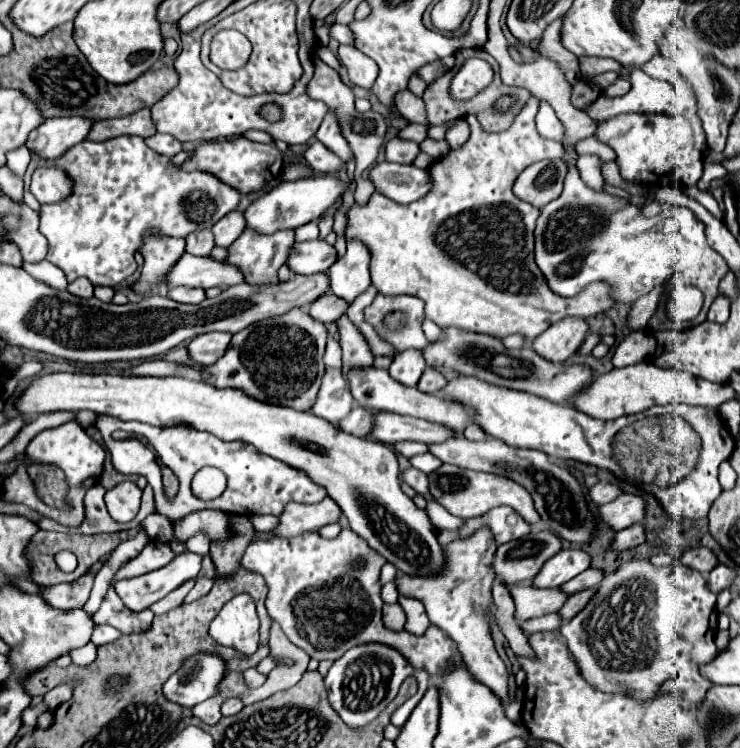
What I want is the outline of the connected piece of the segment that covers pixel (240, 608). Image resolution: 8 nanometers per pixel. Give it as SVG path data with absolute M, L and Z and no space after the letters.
M242 593L224 603L208 629L210 637L232 647L244 655L252 655L258 649L258 615L250 595Z

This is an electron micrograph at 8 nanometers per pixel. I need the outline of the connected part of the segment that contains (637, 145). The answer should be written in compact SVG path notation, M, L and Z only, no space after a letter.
M624 113L616 115L612 119L606 119L598 123L594 137L612 147L616 151L616 163L620 169L620 175L626 181L642 183L642 185L680 185L690 187L702 177L702 153L694 149L692 145L692 129L686 119L672 119L668 115L640 115L640 113Z

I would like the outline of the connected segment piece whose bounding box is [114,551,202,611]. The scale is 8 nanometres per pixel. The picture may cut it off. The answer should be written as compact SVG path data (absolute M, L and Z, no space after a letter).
M186 551L184 555L174 557L162 569L118 581L114 584L114 589L116 592L122 592L122 601L130 611L144 611L158 599L166 597L184 581L194 579L200 571L200 563L202 563L200 555Z

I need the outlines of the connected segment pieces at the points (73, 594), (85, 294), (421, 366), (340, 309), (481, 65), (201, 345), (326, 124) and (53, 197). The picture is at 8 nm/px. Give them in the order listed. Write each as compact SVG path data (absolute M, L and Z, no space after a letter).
M88 571L72 583L40 587L44 601L56 609L80 609L86 605L94 583L94 571Z
M76 279L74 283L70 283L68 285L68 291L72 293L72 295L76 295L76 297L82 297L82 299L90 299L92 297L92 291L94 291L94 287L92 287L92 283L88 283L88 279Z
M406 349L394 357L392 365L388 367L388 373L398 383L412 387L418 383L424 369L426 369L426 363L424 363L424 357L420 355L420 351L418 349Z
M324 293L320 299L316 299L316 303L310 303L308 315L320 323L334 323L334 319L346 313L346 309L348 309L346 301L338 299L332 293Z
M468 59L452 81L452 95L458 99L472 99L492 83L492 67L482 59Z
M204 333L188 343L188 355L202 367L212 365L216 359L220 359L220 355L224 355L230 339L230 333Z
M328 113L316 133L316 139L326 145L326 149L330 149L336 157L340 157L344 163L348 163L352 159L352 153L350 153L350 147L348 143L344 141L344 137L340 135L340 127L338 127L338 121L332 113Z
M38 165L32 173L30 191L40 203L60 203L72 193L72 177L64 169L52 165Z

